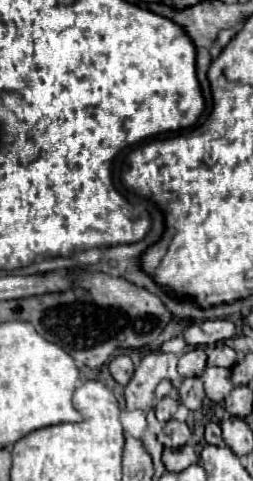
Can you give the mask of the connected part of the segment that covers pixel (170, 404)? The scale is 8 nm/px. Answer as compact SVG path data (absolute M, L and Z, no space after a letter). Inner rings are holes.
M167 395L167 397L163 397L157 405L155 405L155 413L157 413L157 419L161 421L161 423L167 423L169 419L173 419L173 415L175 415L175 411L177 411L177 401L171 397L171 395Z

